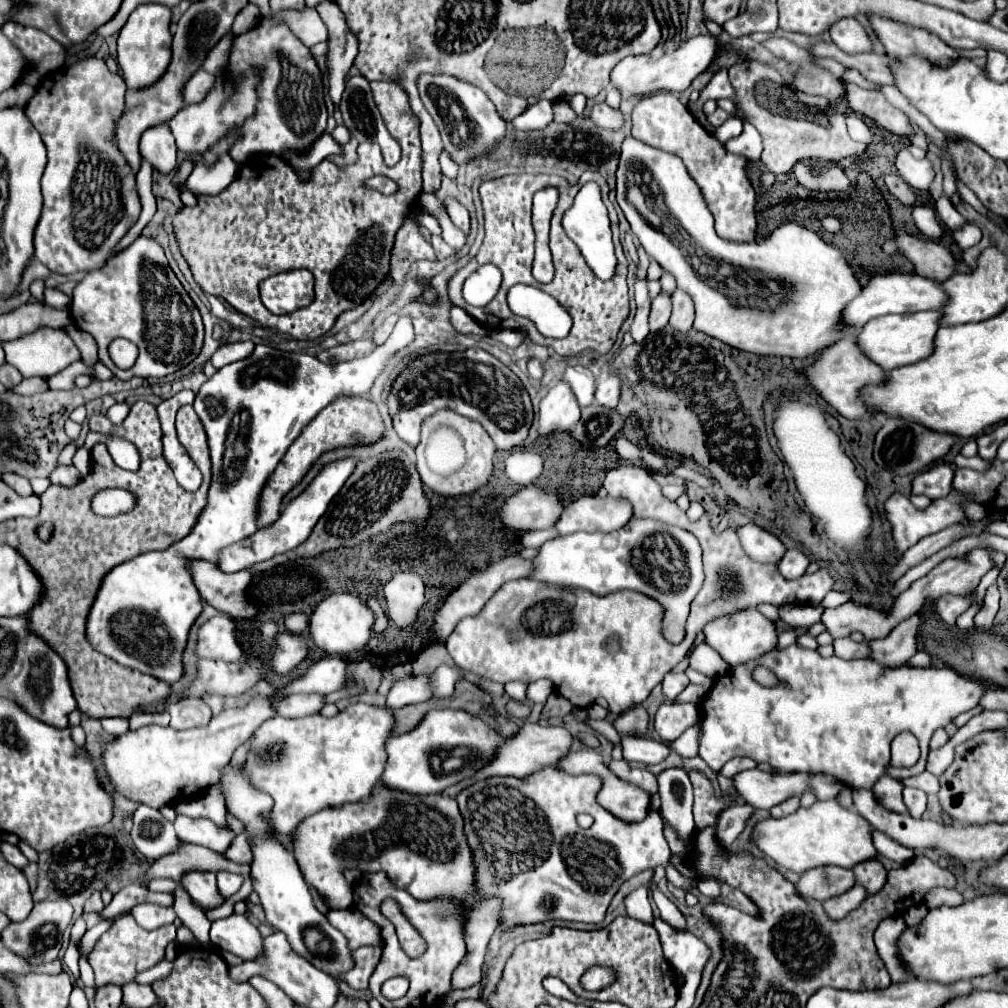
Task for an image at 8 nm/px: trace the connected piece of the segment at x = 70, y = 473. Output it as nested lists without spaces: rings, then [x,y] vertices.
[[[70,465],[70,467],[58,467],[58,469],[50,475],[50,479],[52,479],[54,485],[66,485],[66,487],[70,487],[72,483],[78,483],[80,473],[78,473],[72,465]]]

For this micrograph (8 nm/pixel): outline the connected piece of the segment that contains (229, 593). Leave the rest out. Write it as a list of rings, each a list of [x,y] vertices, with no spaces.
[[[192,561],[190,563],[190,571],[192,571],[192,579],[202,595],[204,601],[208,601],[214,609],[222,611],[222,613],[228,613],[230,617],[234,619],[254,619],[260,609],[258,605],[254,605],[250,599],[248,599],[248,587],[252,583],[252,571],[240,571],[240,573],[222,573],[216,565],[208,563],[208,561]]]

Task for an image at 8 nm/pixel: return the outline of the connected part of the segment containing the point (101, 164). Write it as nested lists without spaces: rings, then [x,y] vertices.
[[[88,57],[72,67],[64,67],[52,73],[46,81],[42,81],[36,95],[24,109],[28,121],[36,127],[48,149],[46,177],[42,177],[44,215],[36,227],[34,255],[54,273],[70,275],[76,271],[92,271],[104,267],[112,247],[122,239],[128,227],[138,221],[142,205],[136,189],[136,175],[116,147],[114,131],[124,111],[126,89],[128,87],[124,79],[120,75],[112,75],[102,59]]]

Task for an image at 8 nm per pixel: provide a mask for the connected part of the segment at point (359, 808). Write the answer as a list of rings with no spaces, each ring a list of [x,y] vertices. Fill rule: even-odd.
[[[376,783],[370,797],[360,799],[356,803],[344,803],[340,807],[326,807],[318,813],[300,821],[292,839],[294,855],[302,869],[302,875],[310,887],[314,887],[328,909],[347,909],[353,904],[353,890],[345,890],[344,871],[360,869],[362,873],[382,871],[388,875],[390,883],[398,889],[404,889],[418,901],[434,901],[448,899],[452,903],[464,905],[464,939],[466,939],[466,955],[452,973],[452,987],[468,987],[482,979],[482,965],[486,957],[486,947],[490,937],[494,935],[502,911],[500,897],[480,895],[476,889],[476,869],[472,861],[472,849],[464,835],[464,819],[460,815],[456,799],[444,793],[432,795],[412,795],[398,789],[390,789],[384,783]]]

